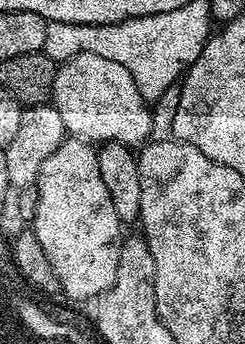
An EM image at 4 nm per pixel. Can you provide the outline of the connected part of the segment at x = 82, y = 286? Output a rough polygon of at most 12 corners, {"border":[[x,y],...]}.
{"border":[[66,138],[43,162],[31,230],[69,300],[119,270],[123,225],[98,149]]}

